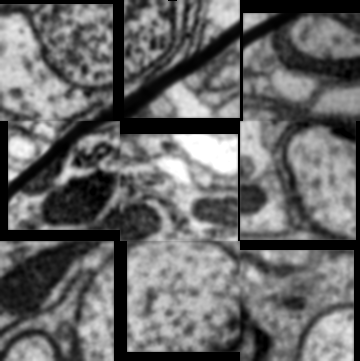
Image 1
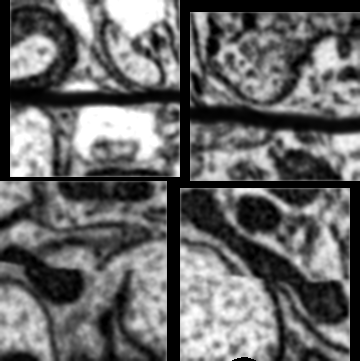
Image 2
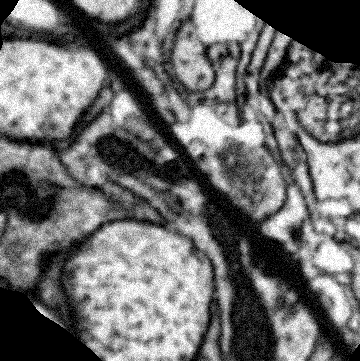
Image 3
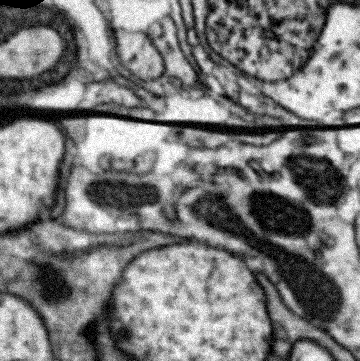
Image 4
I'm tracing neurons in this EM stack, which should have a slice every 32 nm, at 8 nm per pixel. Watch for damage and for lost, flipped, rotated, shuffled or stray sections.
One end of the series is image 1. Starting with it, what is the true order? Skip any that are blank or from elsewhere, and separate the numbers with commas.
1, 4, 3, 2

